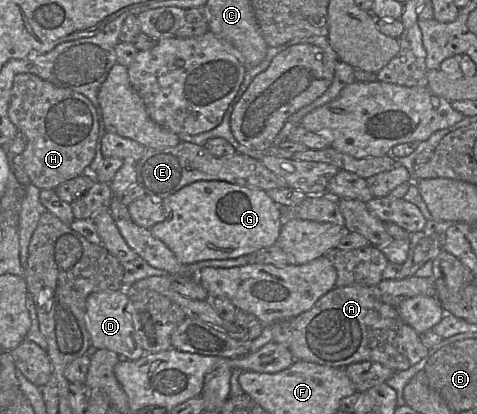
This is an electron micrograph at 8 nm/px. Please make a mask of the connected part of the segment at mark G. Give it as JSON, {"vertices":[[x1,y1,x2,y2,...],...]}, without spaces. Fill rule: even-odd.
{"vertices":[[197,181,191,183,163,200,165,220,151,229,154,237,161,240,184,265,204,260,235,259,253,254,276,244,282,227,279,207,261,189,247,188,226,181]]}

